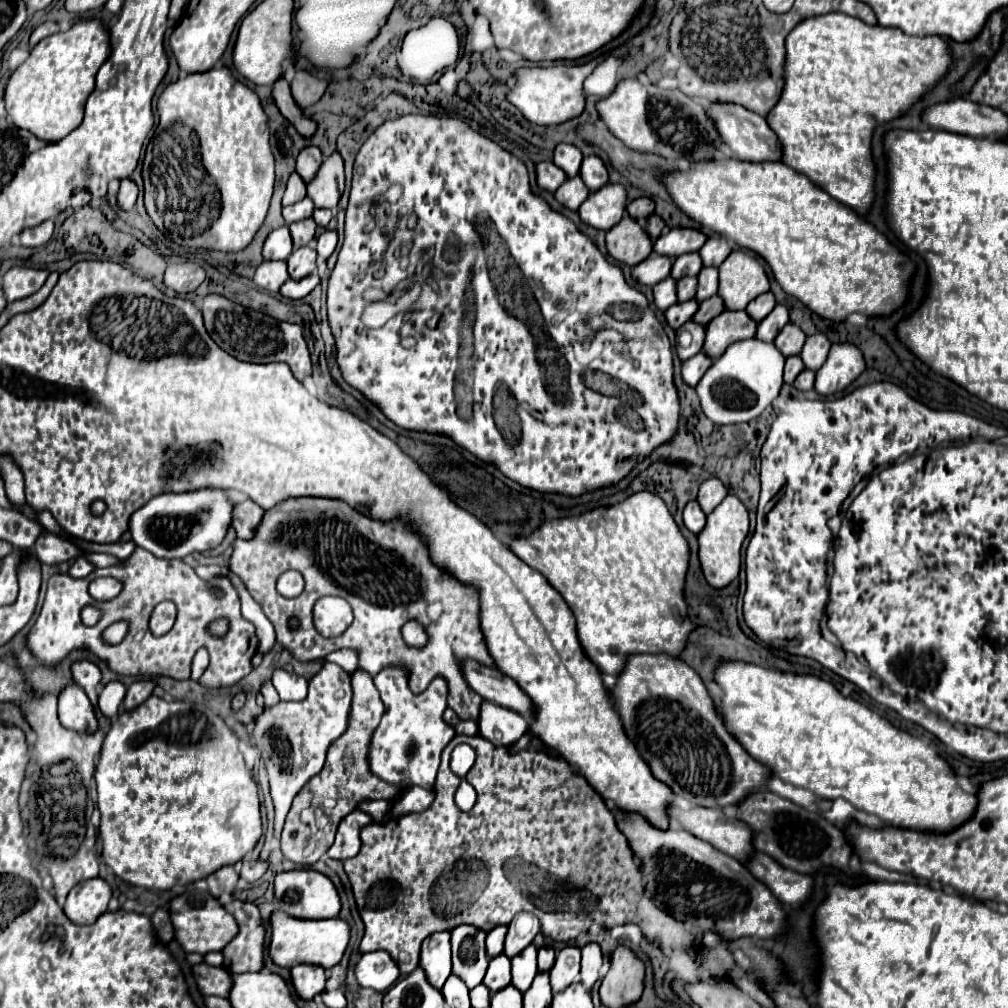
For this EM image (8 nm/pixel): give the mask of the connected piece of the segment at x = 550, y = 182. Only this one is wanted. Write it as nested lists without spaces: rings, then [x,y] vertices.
[[[539,162],[537,164],[537,186],[545,192],[555,192],[567,180],[565,172],[557,168],[553,162]]]

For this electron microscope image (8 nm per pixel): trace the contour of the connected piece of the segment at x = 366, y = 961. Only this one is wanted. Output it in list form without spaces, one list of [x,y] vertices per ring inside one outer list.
[[[387,952],[363,954],[355,966],[355,978],[361,988],[371,988],[375,992],[385,992],[399,978],[399,968]]]

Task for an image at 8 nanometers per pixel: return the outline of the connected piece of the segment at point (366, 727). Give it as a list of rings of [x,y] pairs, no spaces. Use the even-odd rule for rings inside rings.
[[[355,670],[355,674],[351,676],[351,688],[353,688],[353,700],[351,700],[351,716],[349,716],[345,736],[343,738],[339,736],[331,744],[331,748],[327,750],[327,760],[325,760],[323,770],[307,782],[311,786],[307,786],[307,790],[303,790],[303,792],[307,792],[307,794],[303,794],[303,800],[309,800],[309,802],[293,806],[293,810],[303,808],[303,810],[313,810],[313,814],[317,814],[317,818],[313,822],[311,842],[309,842],[309,846],[313,846],[313,848],[305,848],[307,846],[305,836],[303,836],[303,842],[301,842],[299,834],[297,836],[293,834],[293,840],[291,840],[293,848],[305,850],[305,852],[295,852],[299,856],[297,860],[301,860],[301,864],[305,864],[307,860],[309,860],[309,864],[313,864],[315,860],[319,860],[329,850],[341,818],[345,818],[349,812],[353,812],[361,802],[365,802],[365,800],[391,800],[397,794],[395,786],[375,778],[367,766],[369,738],[371,738],[373,730],[377,728],[377,724],[383,716],[383,702],[381,702],[379,692],[373,684],[373,678],[363,670]],[[317,826],[321,826],[319,842],[317,842]]]

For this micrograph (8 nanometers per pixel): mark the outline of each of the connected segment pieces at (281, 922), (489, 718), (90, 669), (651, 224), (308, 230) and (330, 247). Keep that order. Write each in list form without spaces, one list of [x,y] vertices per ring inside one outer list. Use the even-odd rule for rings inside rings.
[[[273,912],[269,916],[269,958],[273,964],[293,968],[297,964],[313,964],[331,968],[335,966],[349,942],[349,926],[339,918],[329,920],[299,920],[285,912]]]
[[[483,702],[479,714],[479,734],[495,746],[511,746],[529,734],[529,722],[523,716],[517,716],[513,710]]]
[[[87,660],[73,664],[71,666],[71,673],[73,678],[75,678],[75,682],[77,684],[85,684],[85,688],[87,688],[87,682],[97,682],[99,684],[99,680],[101,680],[99,668],[95,664],[87,662]]]
[[[651,214],[649,218],[647,218],[647,224],[645,224],[645,232],[651,236],[651,240],[657,240],[657,236],[661,234],[661,230],[663,230],[663,220],[659,218],[659,216],[655,216],[655,214]]]
[[[307,218],[303,222],[293,222],[289,226],[289,230],[291,230],[291,238],[293,238],[293,248],[299,248],[299,246],[307,246],[313,240],[317,226],[315,226],[313,218]]]
[[[325,230],[317,240],[317,254],[327,260],[333,254],[335,246],[337,246],[337,232],[335,230]]]

